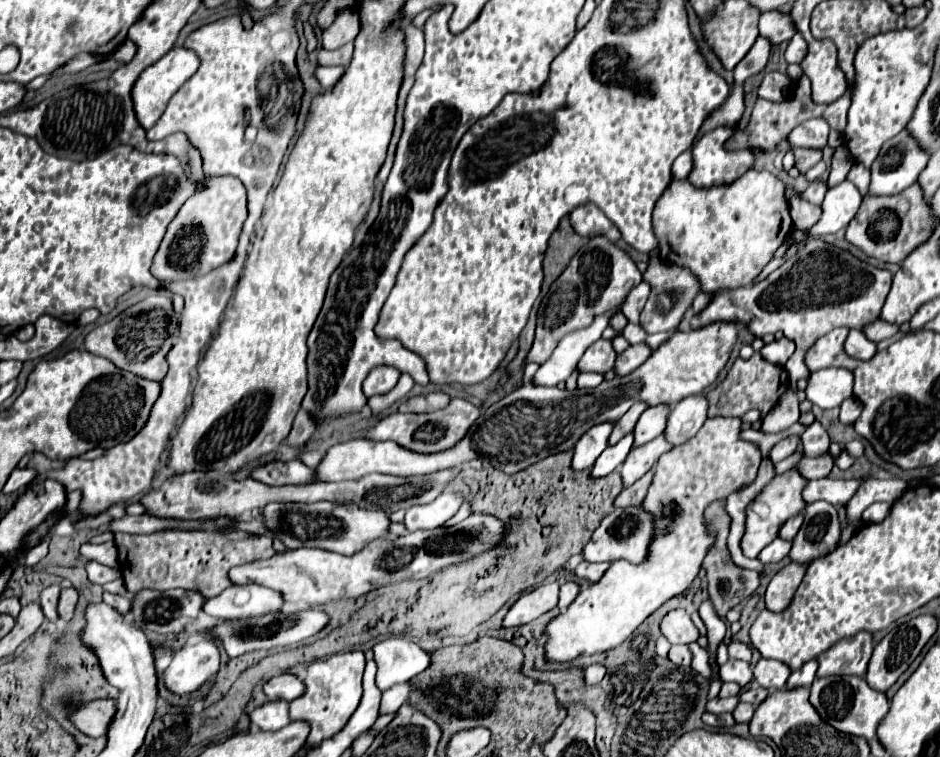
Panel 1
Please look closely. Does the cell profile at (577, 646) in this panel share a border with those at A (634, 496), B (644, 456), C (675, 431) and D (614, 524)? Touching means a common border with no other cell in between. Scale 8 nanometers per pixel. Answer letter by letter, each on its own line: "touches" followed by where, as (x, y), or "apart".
A: touches (647, 487)
B: touches (660, 456)
C: touches (693, 435)
D: touches (647, 545)

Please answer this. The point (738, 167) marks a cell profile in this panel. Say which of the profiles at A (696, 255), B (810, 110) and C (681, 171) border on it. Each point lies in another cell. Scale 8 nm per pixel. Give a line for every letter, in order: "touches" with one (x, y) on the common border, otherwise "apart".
A: touches (717, 185)
B: touches (736, 149)
C: touches (692, 164)

